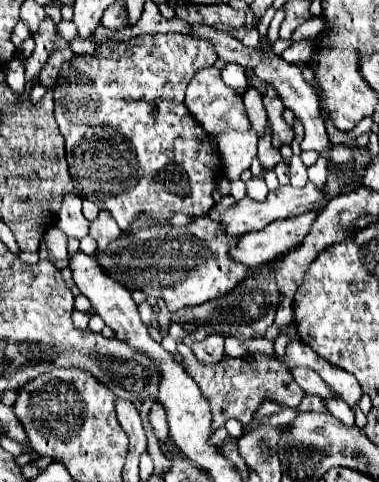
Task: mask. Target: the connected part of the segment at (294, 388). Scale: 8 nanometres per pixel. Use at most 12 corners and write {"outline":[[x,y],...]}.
{"outline":[[266,355],[200,365],[184,369],[212,407],[212,431],[246,425],[264,399],[298,407],[304,391]]}

